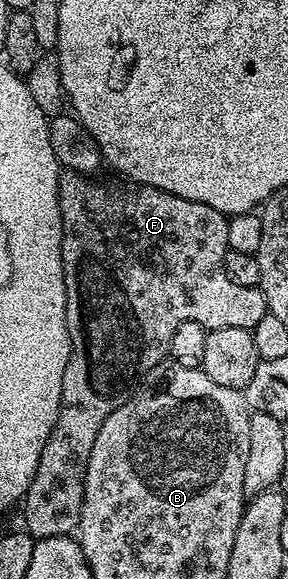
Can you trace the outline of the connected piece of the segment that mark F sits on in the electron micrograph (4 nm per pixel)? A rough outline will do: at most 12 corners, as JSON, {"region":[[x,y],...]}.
{"region":[[58,177],[70,357],[21,501],[82,517],[104,418],[184,322],[253,330],[228,217]]}

